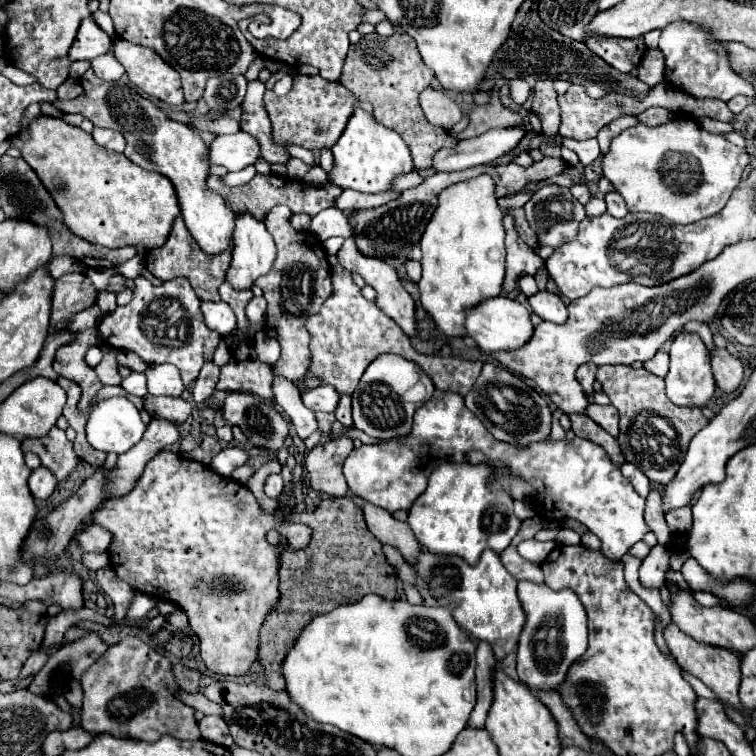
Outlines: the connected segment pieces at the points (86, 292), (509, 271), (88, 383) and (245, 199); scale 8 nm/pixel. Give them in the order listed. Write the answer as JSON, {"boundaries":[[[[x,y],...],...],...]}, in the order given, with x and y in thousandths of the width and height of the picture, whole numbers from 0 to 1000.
{"boundaries":[[[[95,360],[71,370],[66,434],[85,437],[98,415],[119,407],[127,399],[127,392],[130,392],[130,384],[124,381],[122,373],[116,376],[114,362]]],[[[667,283],[667,302],[669,302],[669,368],[667,368],[667,384],[683,381],[683,368],[688,362],[706,365],[714,352],[720,352],[720,344],[696,323],[688,317],[683,302],[680,302],[680,286]]],[[[119,434],[106,439],[98,452],[77,460],[71,474],[71,492],[82,500],[103,505],[103,511],[108,513],[111,534],[116,534],[127,524],[127,519],[135,513],[135,505],[130,503],[127,492],[111,479],[111,466],[119,458],[130,458],[130,455],[132,455],[130,437]]],[[[339,230],[325,246],[317,249],[299,249],[294,246],[288,233],[278,233],[275,235],[275,249],[288,254],[299,272],[310,280],[310,283],[333,283],[341,291],[349,291],[352,283],[357,280],[357,275],[368,272],[368,270],[378,270],[386,280],[405,280],[410,286],[415,286],[418,278],[418,267],[415,267],[415,257],[418,257],[418,246],[402,243],[399,238],[386,238],[381,233],[365,233],[365,230]]]]}

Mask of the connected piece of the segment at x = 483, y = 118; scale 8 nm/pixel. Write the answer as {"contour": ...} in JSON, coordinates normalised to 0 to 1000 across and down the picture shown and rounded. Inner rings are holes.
{"contour":[[[659,114],[651,119],[651,135],[643,140],[627,140],[622,148],[622,164],[614,175],[608,175],[603,183],[624,183],[635,180],[651,169],[683,169],[690,167],[693,159],[685,148],[677,148],[675,143],[664,140],[659,132]]]}

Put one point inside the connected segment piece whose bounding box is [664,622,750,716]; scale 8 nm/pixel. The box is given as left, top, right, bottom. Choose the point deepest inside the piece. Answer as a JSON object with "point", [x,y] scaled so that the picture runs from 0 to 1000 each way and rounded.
{"point":[950,884]}

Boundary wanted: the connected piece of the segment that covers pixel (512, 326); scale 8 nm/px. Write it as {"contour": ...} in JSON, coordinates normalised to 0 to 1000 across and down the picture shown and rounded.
{"contour":[[[672,392],[643,394],[635,402],[630,402],[627,407],[619,407],[614,434],[616,434],[616,442],[627,447],[638,463],[646,463],[646,466],[680,463],[696,455],[696,450],[701,450],[701,439],[706,437],[701,426],[701,413],[685,397],[677,397]]]}

